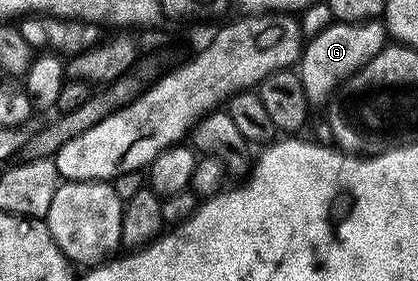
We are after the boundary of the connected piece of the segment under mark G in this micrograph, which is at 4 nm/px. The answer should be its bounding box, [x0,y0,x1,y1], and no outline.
[298,19,389,104]

